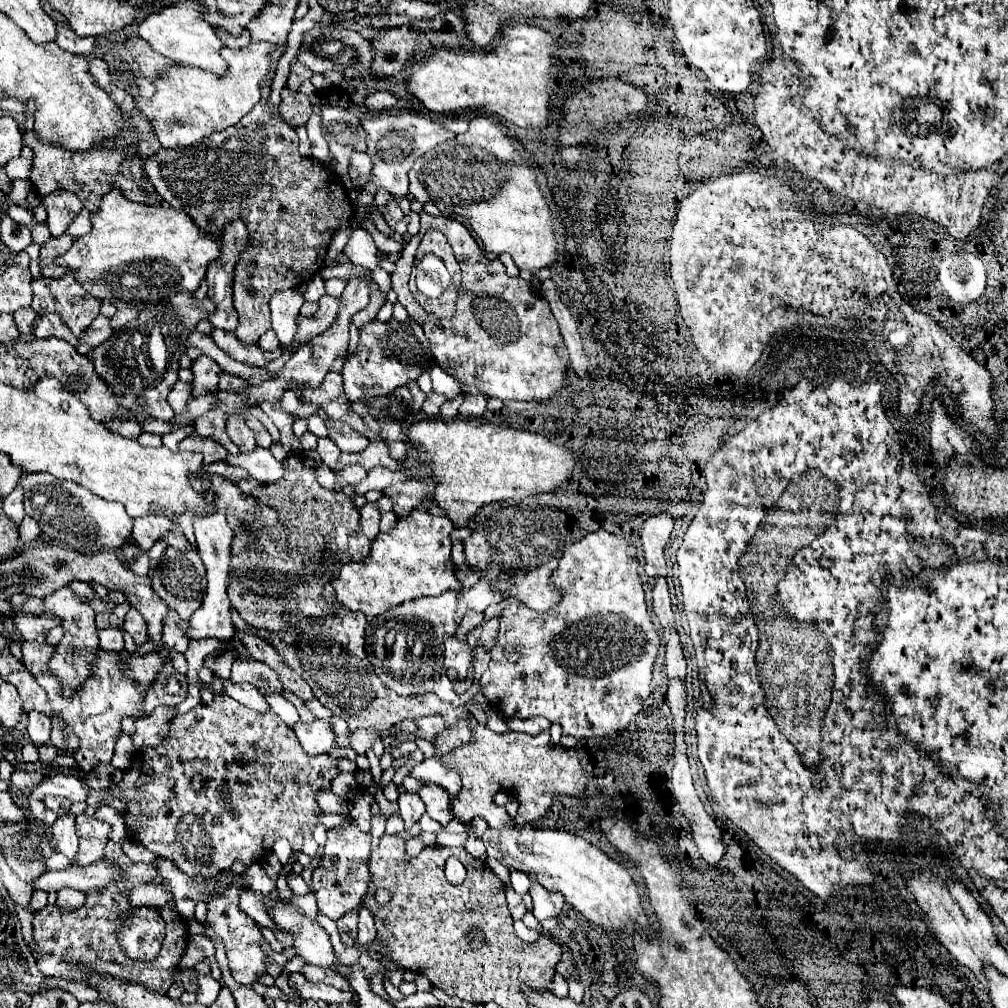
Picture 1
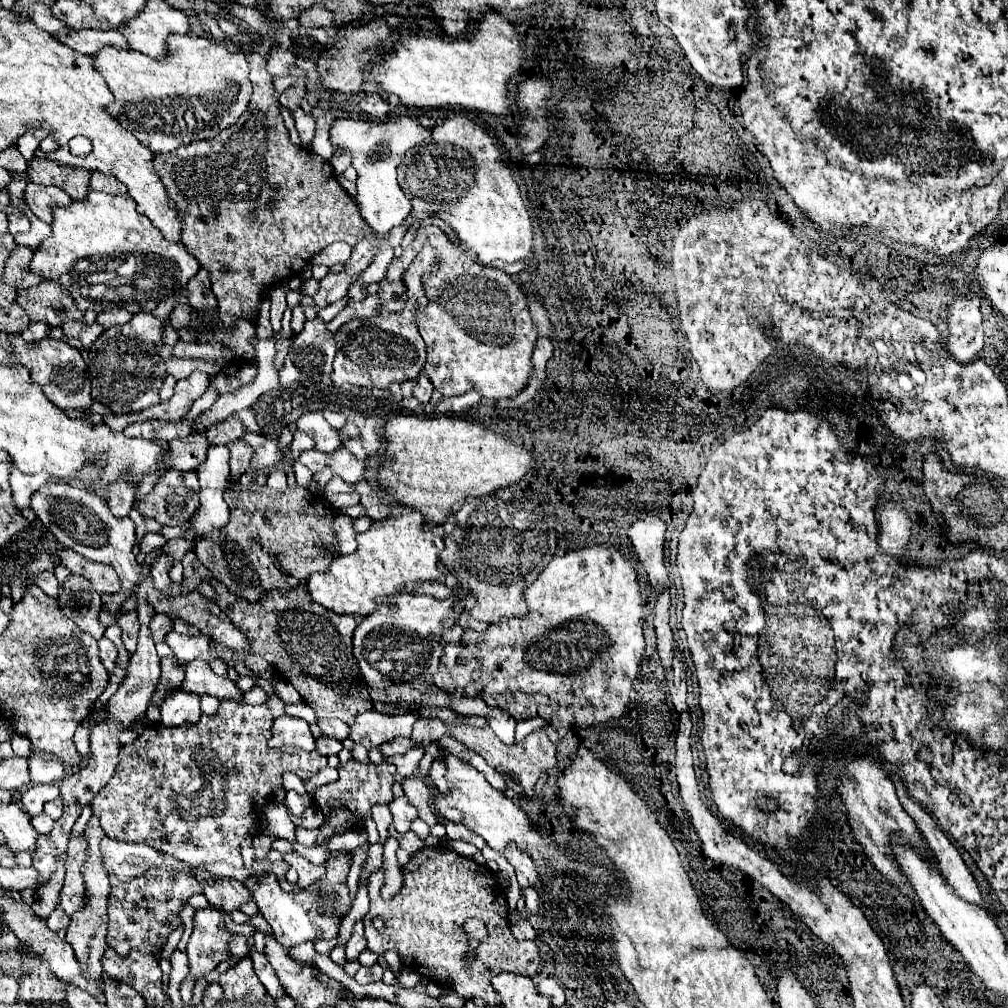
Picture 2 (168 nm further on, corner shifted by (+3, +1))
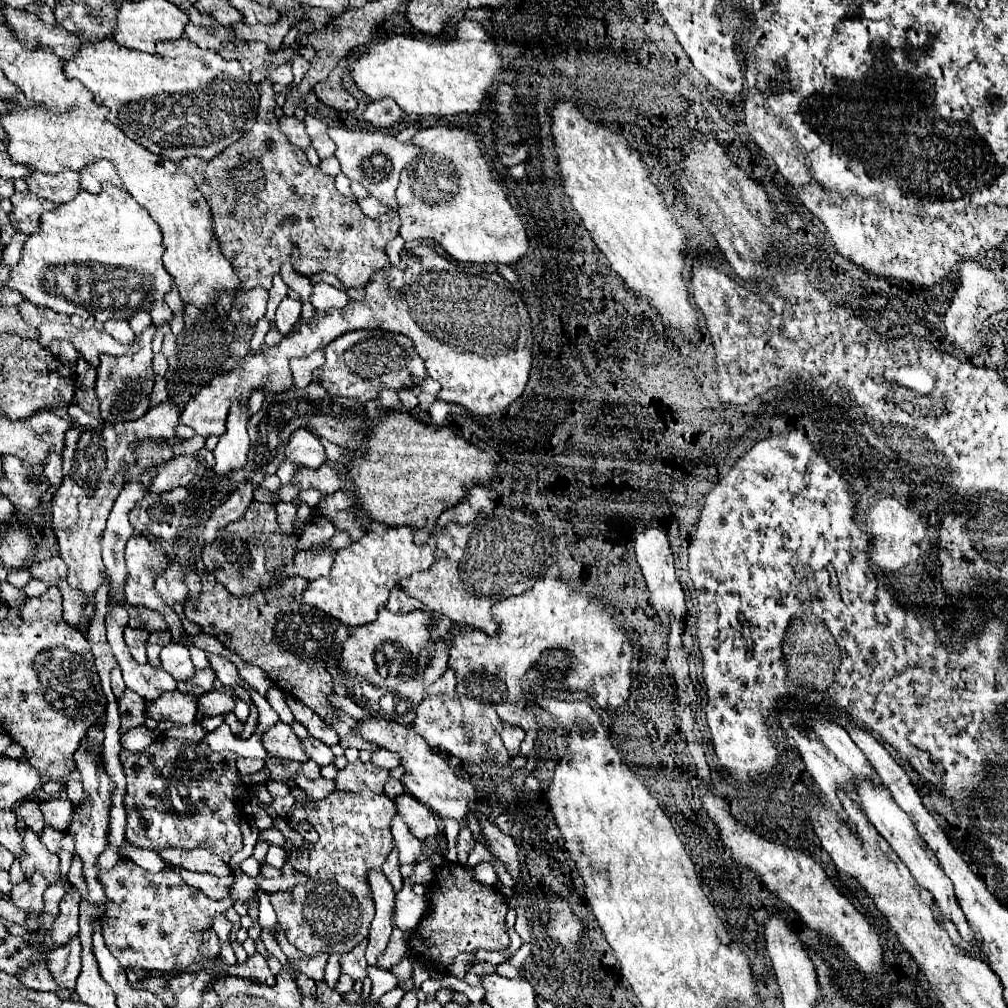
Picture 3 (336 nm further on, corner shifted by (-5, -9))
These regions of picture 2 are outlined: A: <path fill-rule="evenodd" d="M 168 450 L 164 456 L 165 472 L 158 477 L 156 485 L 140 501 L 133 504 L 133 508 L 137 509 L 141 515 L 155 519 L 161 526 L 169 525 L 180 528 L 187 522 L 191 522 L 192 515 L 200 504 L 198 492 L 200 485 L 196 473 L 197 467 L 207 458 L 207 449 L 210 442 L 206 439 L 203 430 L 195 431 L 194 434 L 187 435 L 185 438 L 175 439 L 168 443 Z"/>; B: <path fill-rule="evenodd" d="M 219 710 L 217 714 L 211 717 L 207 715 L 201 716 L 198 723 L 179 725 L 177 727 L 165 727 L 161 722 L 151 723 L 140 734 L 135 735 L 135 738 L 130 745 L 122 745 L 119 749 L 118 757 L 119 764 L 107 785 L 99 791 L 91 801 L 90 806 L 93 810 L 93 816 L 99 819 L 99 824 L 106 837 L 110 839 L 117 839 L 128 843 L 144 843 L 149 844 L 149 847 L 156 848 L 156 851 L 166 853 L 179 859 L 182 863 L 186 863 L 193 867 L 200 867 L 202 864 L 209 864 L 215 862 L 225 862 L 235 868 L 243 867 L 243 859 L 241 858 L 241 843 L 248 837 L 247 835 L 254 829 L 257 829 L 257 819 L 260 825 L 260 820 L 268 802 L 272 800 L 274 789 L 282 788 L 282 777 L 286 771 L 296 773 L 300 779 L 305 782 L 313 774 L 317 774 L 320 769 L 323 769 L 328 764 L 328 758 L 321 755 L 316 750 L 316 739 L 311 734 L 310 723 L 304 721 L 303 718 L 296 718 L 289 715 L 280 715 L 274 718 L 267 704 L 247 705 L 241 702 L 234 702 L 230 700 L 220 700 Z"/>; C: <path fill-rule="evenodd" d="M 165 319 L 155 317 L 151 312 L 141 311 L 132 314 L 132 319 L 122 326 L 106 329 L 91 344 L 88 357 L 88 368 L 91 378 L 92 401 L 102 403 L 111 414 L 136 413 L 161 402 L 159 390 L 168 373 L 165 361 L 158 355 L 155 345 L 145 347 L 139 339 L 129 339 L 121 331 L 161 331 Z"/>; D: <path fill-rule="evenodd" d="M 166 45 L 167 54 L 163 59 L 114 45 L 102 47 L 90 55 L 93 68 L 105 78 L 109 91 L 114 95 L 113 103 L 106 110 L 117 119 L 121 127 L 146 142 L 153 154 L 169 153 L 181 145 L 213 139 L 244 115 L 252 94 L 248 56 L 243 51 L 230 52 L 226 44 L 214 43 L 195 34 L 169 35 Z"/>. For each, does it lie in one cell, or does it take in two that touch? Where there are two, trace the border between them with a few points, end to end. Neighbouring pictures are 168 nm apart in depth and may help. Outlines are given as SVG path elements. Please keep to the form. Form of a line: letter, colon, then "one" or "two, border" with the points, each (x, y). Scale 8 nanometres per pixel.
A: two, border (166, 470), (175, 468), (183, 471), (195, 471)
B: two, border (274, 718), (267, 741), (270, 747), (291, 746), (300, 747), (308, 751), (315, 750)
C: one
D: one

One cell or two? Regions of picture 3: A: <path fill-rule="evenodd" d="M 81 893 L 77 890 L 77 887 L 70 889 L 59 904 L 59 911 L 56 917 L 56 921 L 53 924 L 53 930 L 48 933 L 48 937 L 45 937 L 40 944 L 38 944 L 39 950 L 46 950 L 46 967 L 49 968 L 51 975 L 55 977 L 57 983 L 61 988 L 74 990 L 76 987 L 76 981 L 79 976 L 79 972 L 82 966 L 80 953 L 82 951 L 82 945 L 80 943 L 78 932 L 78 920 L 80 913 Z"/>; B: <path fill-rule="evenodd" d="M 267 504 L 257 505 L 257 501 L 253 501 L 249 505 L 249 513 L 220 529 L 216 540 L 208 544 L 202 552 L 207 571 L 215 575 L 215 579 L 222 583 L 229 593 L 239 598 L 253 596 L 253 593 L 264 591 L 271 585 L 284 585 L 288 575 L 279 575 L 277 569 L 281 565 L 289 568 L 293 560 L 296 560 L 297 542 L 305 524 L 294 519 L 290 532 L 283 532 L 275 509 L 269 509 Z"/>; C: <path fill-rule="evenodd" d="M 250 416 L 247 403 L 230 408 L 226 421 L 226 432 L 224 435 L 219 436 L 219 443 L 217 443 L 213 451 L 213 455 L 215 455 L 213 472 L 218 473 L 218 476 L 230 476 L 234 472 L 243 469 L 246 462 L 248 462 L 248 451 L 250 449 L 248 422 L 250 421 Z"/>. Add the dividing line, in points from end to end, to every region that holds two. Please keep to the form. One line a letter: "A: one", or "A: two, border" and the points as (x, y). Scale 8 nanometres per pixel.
A: two, border (77, 936), (74, 935), (63, 945), (58, 945), (47, 951)
B: one
C: one

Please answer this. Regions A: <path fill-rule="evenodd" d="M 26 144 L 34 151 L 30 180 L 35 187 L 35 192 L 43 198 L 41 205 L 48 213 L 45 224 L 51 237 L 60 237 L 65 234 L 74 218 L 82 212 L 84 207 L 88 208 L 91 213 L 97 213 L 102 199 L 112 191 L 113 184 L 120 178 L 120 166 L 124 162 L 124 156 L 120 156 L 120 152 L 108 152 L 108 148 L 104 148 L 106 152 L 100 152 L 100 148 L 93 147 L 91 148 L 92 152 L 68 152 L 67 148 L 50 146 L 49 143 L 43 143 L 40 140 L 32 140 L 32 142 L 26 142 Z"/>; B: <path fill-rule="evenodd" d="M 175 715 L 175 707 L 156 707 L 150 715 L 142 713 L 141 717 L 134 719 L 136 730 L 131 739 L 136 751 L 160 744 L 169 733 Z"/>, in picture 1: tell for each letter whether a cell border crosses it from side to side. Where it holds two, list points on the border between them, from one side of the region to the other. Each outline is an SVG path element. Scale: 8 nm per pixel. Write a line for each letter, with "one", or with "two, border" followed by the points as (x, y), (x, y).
A: two, border (42, 197), (55, 189), (65, 189), (72, 191), (84, 206)
B: one

